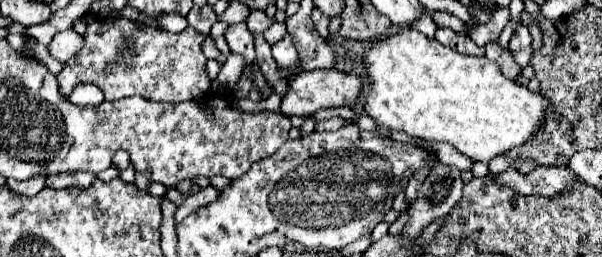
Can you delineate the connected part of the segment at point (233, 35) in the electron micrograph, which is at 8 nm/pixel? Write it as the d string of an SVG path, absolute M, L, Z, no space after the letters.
M243 22L229 26L229 30L225 32L225 38L231 52L241 54L245 58L245 64L251 66L255 60L255 48L253 48L253 34L247 30L247 26Z

